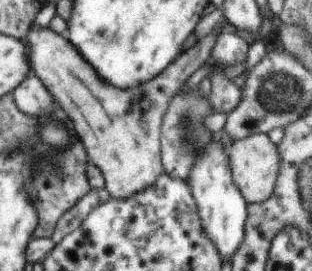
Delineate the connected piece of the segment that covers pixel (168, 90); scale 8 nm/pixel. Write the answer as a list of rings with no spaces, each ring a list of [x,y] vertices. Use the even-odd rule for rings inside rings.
[[[222,21],[222,22],[221,22],[221,23],[219,23],[219,24],[218,24],[218,25],[217,25],[217,26],[216,26],[216,27],[215,27],[215,28],[214,28],[214,29],[213,29],[213,30],[212,30],[212,31],[211,31],[211,32],[210,32],[210,34],[209,34],[209,35],[206,35],[206,36],[205,36],[205,37],[204,37],[204,38],[201,38],[201,39],[200,39],[200,40],[199,40],[199,41],[197,41],[197,43],[193,43],[193,45],[191,45],[191,46],[189,46],[189,47],[188,47],[188,48],[187,48],[187,51],[184,51],[184,52],[183,52],[183,53],[182,53],[182,54],[181,54],[181,55],[179,55],[179,57],[178,57],[178,58],[177,58],[177,59],[174,59],[174,61],[173,61],[173,62],[171,62],[171,63],[170,63],[170,65],[169,65],[169,66],[167,66],[167,67],[165,67],[165,69],[163,69],[163,71],[161,71],[161,73],[159,73],[159,75],[157,75],[157,77],[155,77],[155,78],[153,78],[153,79],[151,79],[151,81],[149,81],[149,82],[143,82],[143,83],[142,83],[142,85],[139,85],[139,86],[137,86],[137,87],[135,87],[135,88],[134,88],[134,87],[130,87],[130,88],[125,88],[125,89],[121,89],[121,88],[118,88],[118,87],[115,87],[115,86],[114,86],[114,85],[111,85],[111,84],[110,84],[110,83],[107,83],[107,82],[106,82],[106,81],[103,81],[103,80],[102,80],[102,79],[99,79],[99,77],[97,77],[97,72],[96,72],[96,71],[95,71],[95,70],[94,70],[94,68],[92,68],[92,67],[91,67],[91,66],[90,66],[90,65],[87,65],[87,63],[85,63],[85,61],[86,61],[86,59],[83,59],[83,56],[82,56],[82,55],[79,55],[79,52],[78,52],[78,48],[77,48],[77,49],[75,49],[75,46],[74,46],[74,44],[72,44],[72,43],[71,43],[71,42],[70,42],[70,40],[69,40],[69,39],[68,39],[68,40],[66,40],[66,39],[64,39],[64,38],[63,38],[63,37],[61,37],[61,36],[60,36],[60,35],[59,35],[59,34],[58,34],[58,33],[55,33],[55,32],[54,32],[54,31],[53,31],[53,30],[51,30],[51,29],[49,29],[49,27],[47,27],[47,28],[33,28],[33,27],[31,27],[31,31],[29,31],[29,33],[27,33],[27,34],[26,34],[26,39],[25,39],[25,41],[24,41],[24,43],[25,43],[25,44],[26,44],[26,50],[27,50],[27,51],[28,51],[28,55],[29,55],[29,64],[30,64],[30,69],[31,69],[31,73],[33,73],[33,74],[34,74],[34,75],[35,75],[35,76],[38,76],[38,78],[39,78],[39,79],[40,79],[40,80],[42,80],[42,83],[43,83],[43,84],[44,84],[44,85],[45,85],[45,86],[46,86],[46,87],[47,87],[47,89],[49,89],[49,92],[50,92],[50,94],[51,94],[51,95],[52,95],[52,96],[53,96],[53,98],[54,98],[54,101],[55,101],[55,105],[56,105],[56,106],[57,106],[57,107],[59,107],[59,108],[61,108],[61,109],[62,109],[62,110],[63,110],[63,113],[65,113],[65,115],[67,115],[67,117],[69,117],[69,123],[70,123],[70,125],[71,125],[71,129],[73,129],[73,133],[75,133],[75,135],[76,135],[76,137],[77,137],[77,139],[78,139],[78,140],[79,140],[79,141],[80,141],[80,142],[81,142],[81,143],[82,143],[82,146],[83,146],[83,147],[84,147],[84,148],[85,148],[85,150],[86,150],[86,156],[87,156],[87,157],[88,157],[88,161],[89,161],[89,162],[91,162],[91,163],[93,163],[93,165],[95,165],[95,167],[97,167],[97,169],[100,169],[100,172],[101,172],[101,173],[102,173],[102,176],[103,176],[103,179],[104,179],[104,188],[105,188],[105,189],[106,189],[106,190],[107,190],[107,193],[108,193],[108,195],[109,195],[109,197],[111,197],[111,198],[115,198],[115,199],[125,199],[125,198],[129,198],[129,197],[130,197],[130,195],[133,195],[133,194],[135,194],[135,193],[141,193],[141,191],[143,191],[143,189],[147,189],[147,188],[148,188],[148,187],[149,187],[149,186],[151,186],[151,185],[153,185],[153,183],[155,183],[155,181],[156,181],[156,179],[157,179],[157,177],[159,177],[159,176],[160,176],[160,175],[161,175],[161,174],[162,174],[162,173],[163,173],[163,172],[164,172],[164,169],[163,169],[163,163],[161,163],[161,157],[159,157],[159,151],[161,151],[161,147],[159,147],[159,145],[161,145],[161,141],[159,141],[159,139],[161,139],[161,121],[163,121],[163,114],[164,114],[164,113],[165,113],[165,111],[167,111],[167,106],[168,106],[168,105],[169,105],[169,102],[170,102],[170,101],[171,101],[171,98],[173,98],[173,97],[174,97],[174,95],[175,95],[175,94],[177,94],[177,93],[178,93],[178,92],[179,92],[179,89],[181,89],[181,87],[182,87],[182,86],[183,86],[183,85],[184,85],[184,84],[185,84],[185,81],[186,81],[186,80],[187,80],[187,78],[188,78],[188,77],[189,77],[189,76],[190,76],[190,75],[191,75],[191,74],[192,74],[192,73],[193,73],[193,72],[194,72],[194,71],[197,71],[197,69],[198,69],[198,68],[199,68],[199,67],[201,67],[201,66],[202,66],[202,65],[203,65],[203,64],[204,64],[204,63],[206,63],[206,62],[209,62],[209,61],[210,61],[210,51],[211,51],[211,50],[212,50],[212,49],[213,49],[213,45],[214,45],[214,43],[215,43],[215,42],[216,42],[216,41],[217,41],[217,39],[216,39],[216,37],[217,37],[217,36],[216,36],[216,35],[215,35],[215,33],[216,33],[216,32],[217,32],[217,27],[218,27],[218,26],[219,26],[219,25],[220,25],[220,24],[225,24],[225,23],[226,23],[226,22],[225,22],[225,21]]]

